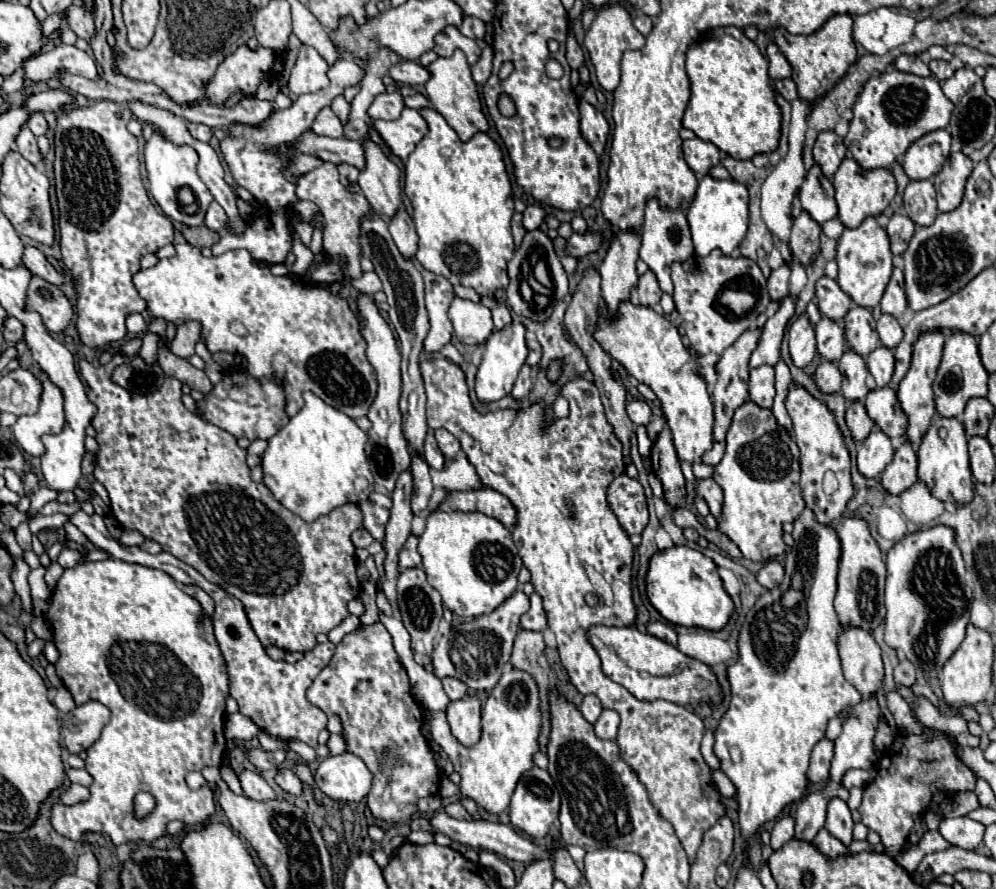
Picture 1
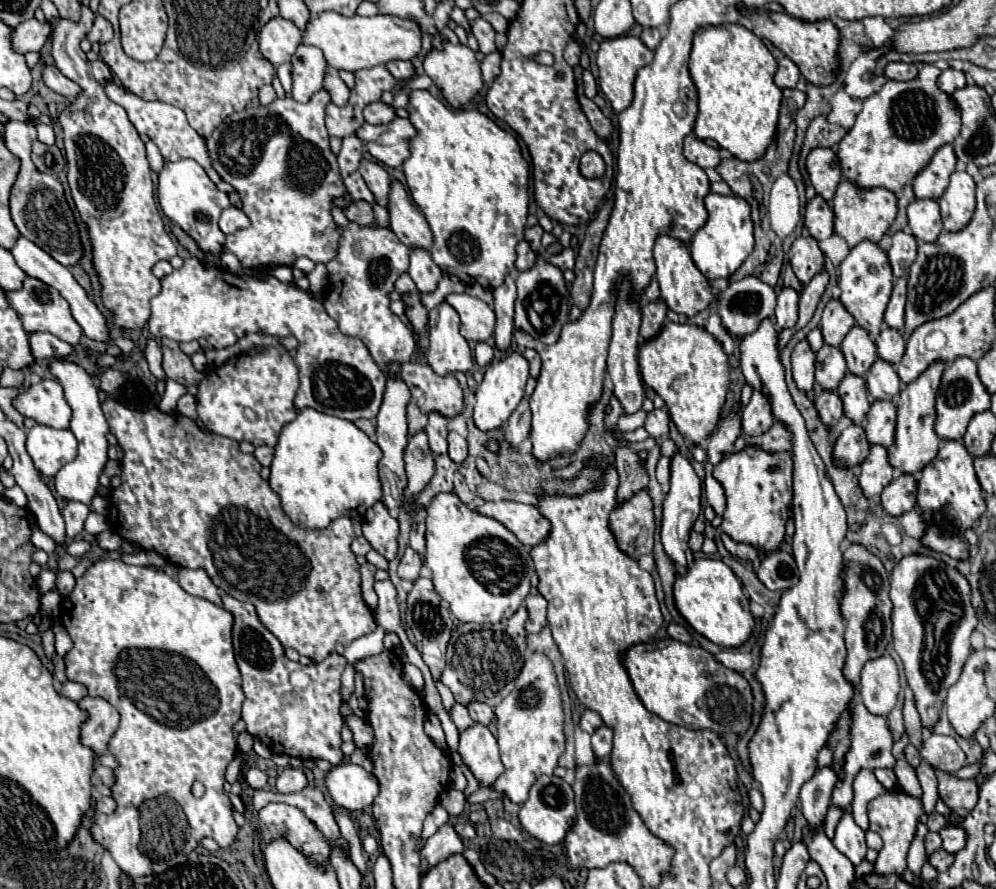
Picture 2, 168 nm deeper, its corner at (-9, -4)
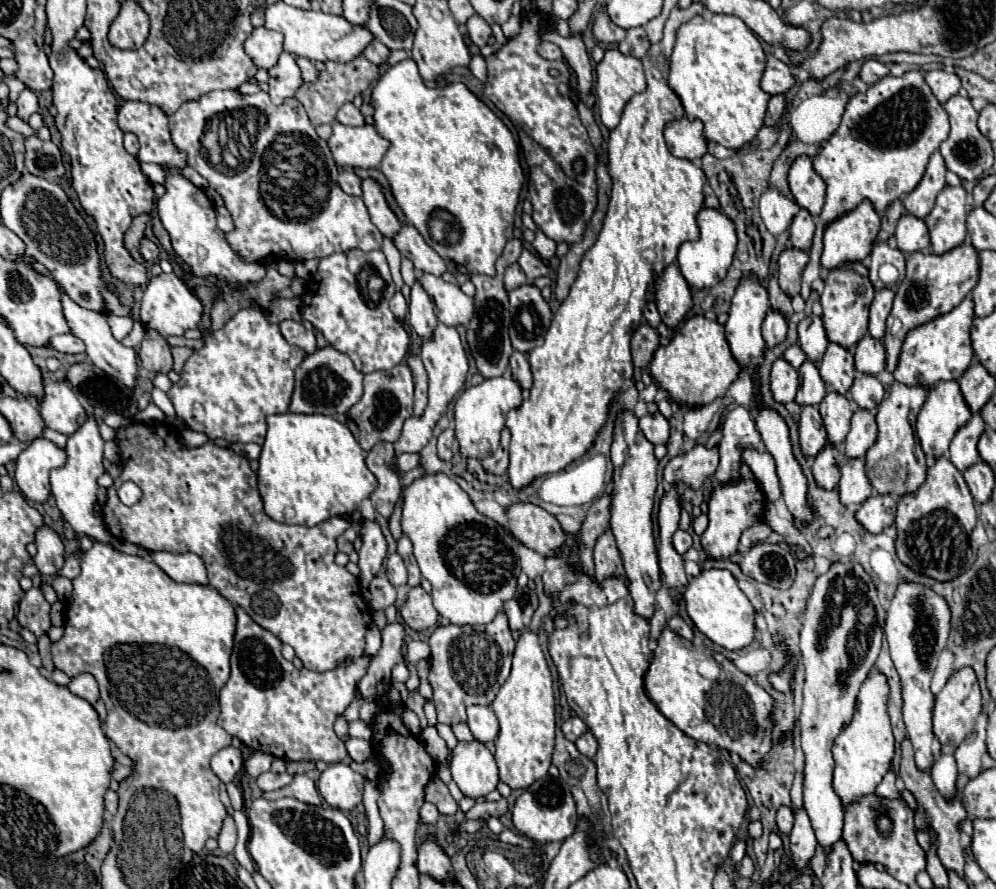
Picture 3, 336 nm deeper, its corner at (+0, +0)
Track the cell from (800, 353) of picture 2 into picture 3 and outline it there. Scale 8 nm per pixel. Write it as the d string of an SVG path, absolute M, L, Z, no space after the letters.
M776 359L770 371L770 391L774 401L784 405L794 401L796 389L798 389L798 371L794 367L788 367L784 359Z

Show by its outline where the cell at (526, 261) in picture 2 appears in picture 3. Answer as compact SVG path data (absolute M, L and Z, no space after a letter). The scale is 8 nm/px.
M512 263L512 267L508 267L506 275L504 275L504 289L512 291L512 289L518 289L518 287L522 287L526 283L528 283L528 279L526 279L524 271L520 271L520 265Z

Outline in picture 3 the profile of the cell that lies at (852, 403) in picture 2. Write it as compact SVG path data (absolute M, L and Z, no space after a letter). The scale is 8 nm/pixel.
M828 391L818 411L822 415L824 429L828 433L828 445L840 447L840 443L844 441L844 435L848 433L848 423L852 417L848 399L846 397L840 399L840 395L832 395L832 391Z

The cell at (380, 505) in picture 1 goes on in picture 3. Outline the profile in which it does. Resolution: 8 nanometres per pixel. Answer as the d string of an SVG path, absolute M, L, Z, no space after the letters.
M378 523L362 525L362 547L360 547L360 585L368 587L370 581L380 573L382 561L386 557L386 539L378 527Z

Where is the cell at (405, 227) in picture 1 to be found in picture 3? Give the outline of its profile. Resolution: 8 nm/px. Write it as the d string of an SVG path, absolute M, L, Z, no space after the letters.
M416 281L412 287L410 325L418 333L420 339L432 339L434 329L438 325L438 317L434 313L434 303L426 295L426 291L420 287L420 281Z

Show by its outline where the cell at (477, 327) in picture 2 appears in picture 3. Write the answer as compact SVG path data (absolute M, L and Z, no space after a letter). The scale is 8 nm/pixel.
M422 273L418 281L422 283L424 291L434 301L436 317L440 323L450 327L468 325L468 319L472 319L472 311L474 311L472 297L464 295L458 285L448 283L436 275Z

